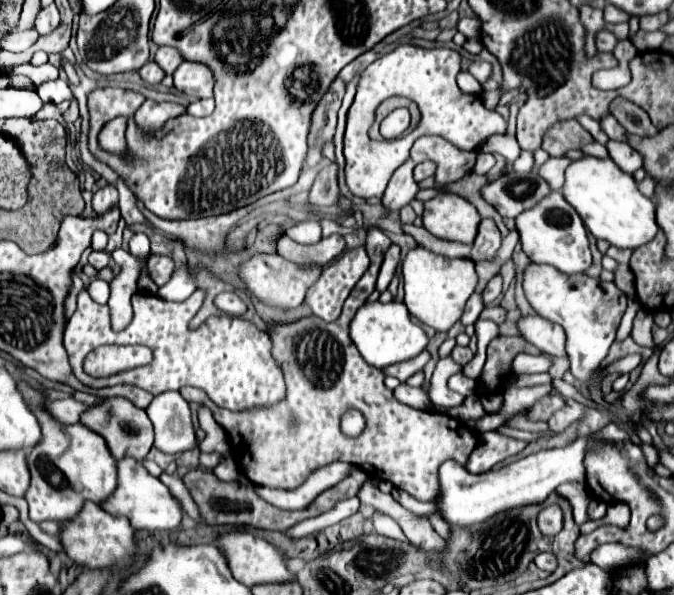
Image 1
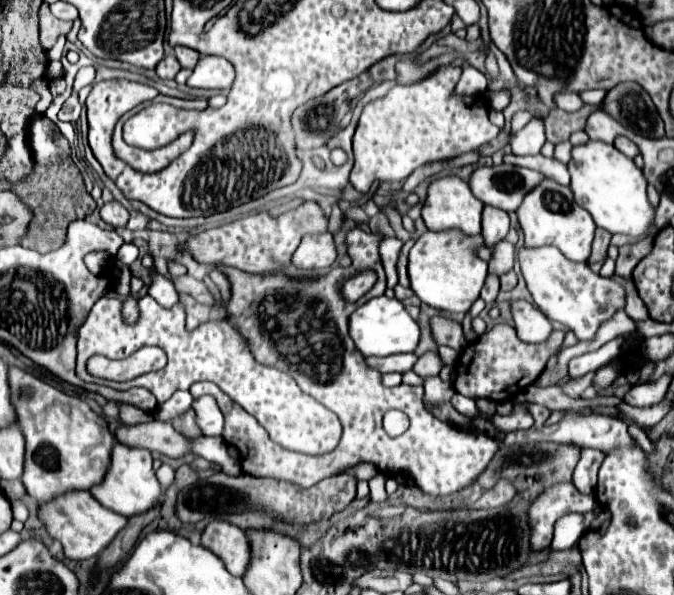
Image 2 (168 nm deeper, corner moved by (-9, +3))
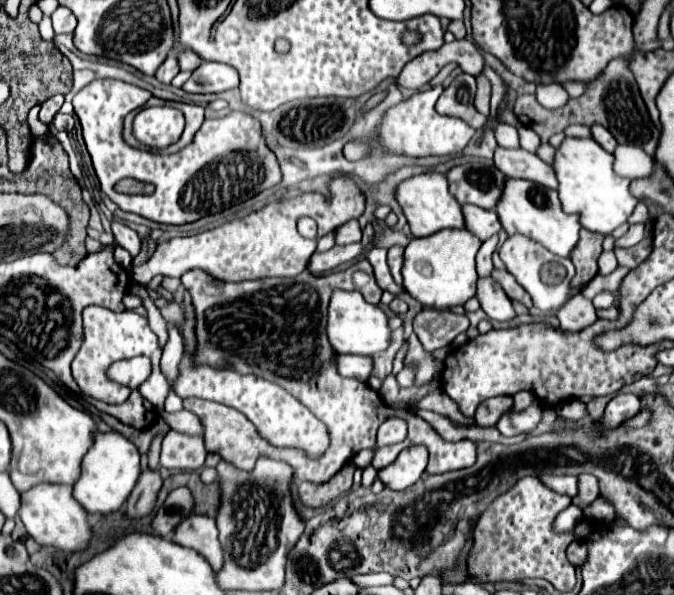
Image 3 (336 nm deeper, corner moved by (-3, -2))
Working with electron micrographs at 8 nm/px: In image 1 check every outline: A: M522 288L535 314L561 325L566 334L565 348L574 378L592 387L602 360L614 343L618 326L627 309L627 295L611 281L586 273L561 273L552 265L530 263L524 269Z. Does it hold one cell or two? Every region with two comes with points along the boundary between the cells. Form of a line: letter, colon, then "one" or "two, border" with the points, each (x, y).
A: one

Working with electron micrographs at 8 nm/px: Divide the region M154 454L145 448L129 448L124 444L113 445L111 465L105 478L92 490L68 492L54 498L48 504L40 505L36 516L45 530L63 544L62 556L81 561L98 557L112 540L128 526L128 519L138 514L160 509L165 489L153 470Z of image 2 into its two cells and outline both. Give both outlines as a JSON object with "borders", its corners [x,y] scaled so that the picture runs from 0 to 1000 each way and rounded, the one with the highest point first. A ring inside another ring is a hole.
{"borders":[[[[172,743],[165,760],[165,782],[159,798],[145,817],[138,817],[134,824],[138,835],[156,854],[190,872],[230,854],[237,855],[245,822],[239,817],[231,792],[227,790],[228,771],[228,763],[215,753],[191,753]]],[[[116,824],[101,827],[80,837],[71,847],[59,849],[53,867],[67,891],[93,914],[92,934],[105,941],[120,943],[145,936],[159,923],[166,908],[180,896],[181,887],[190,884],[190,871],[151,850],[135,825]]]]}

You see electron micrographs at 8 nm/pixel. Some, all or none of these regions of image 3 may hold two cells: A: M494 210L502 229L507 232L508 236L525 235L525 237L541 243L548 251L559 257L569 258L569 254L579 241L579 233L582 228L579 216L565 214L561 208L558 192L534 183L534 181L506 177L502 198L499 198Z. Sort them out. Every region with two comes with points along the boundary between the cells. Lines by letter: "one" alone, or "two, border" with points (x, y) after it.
A: one

